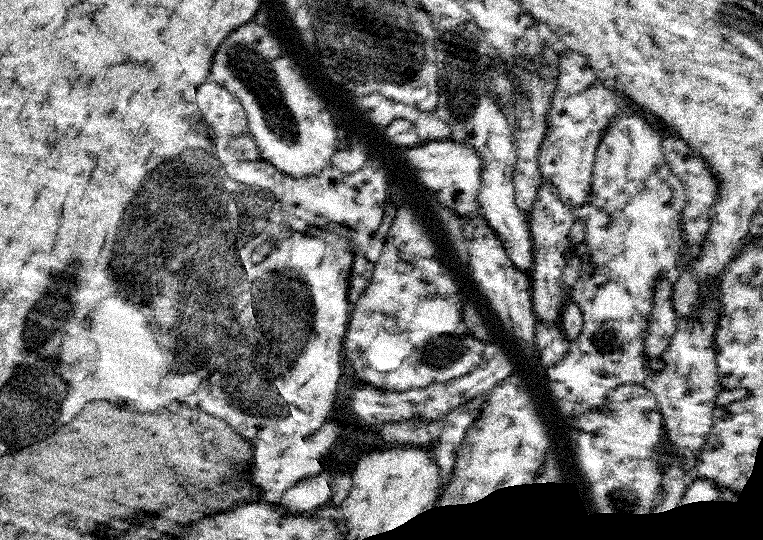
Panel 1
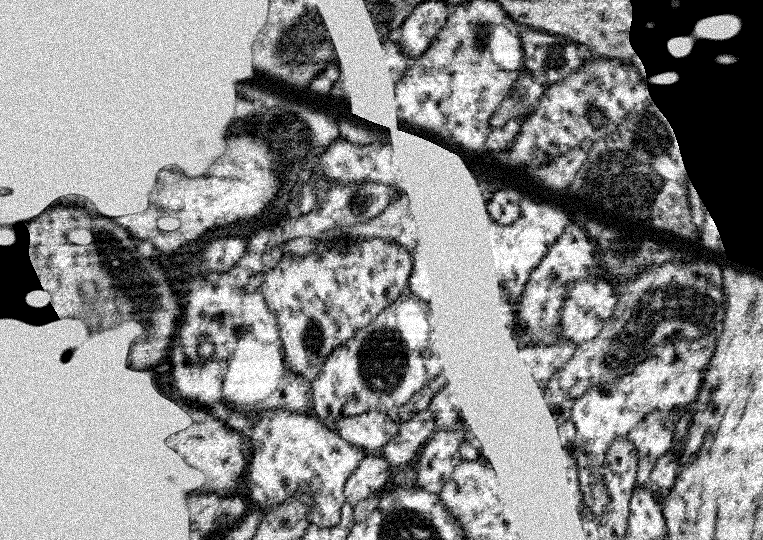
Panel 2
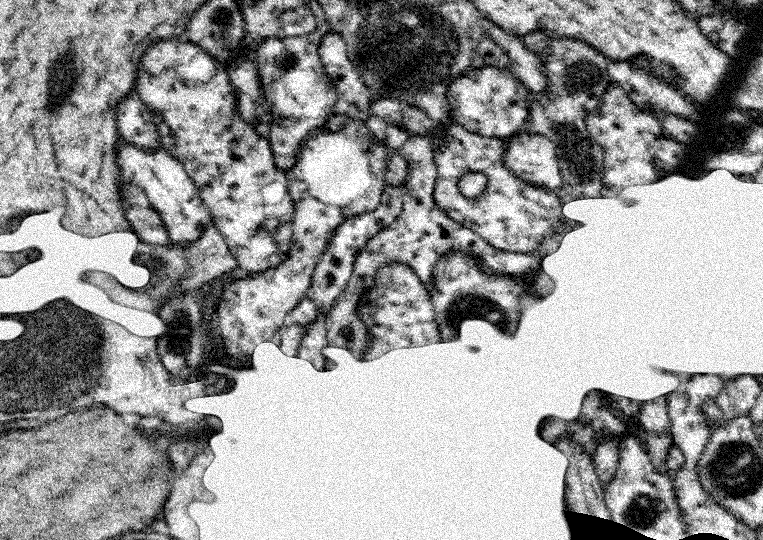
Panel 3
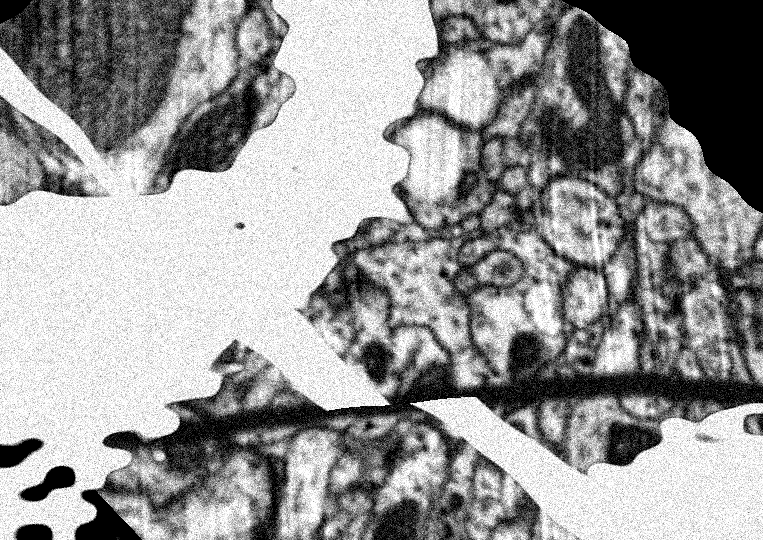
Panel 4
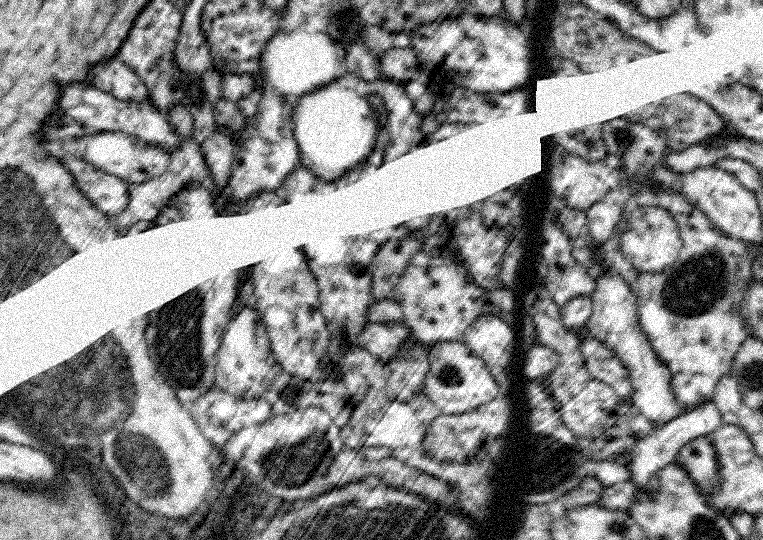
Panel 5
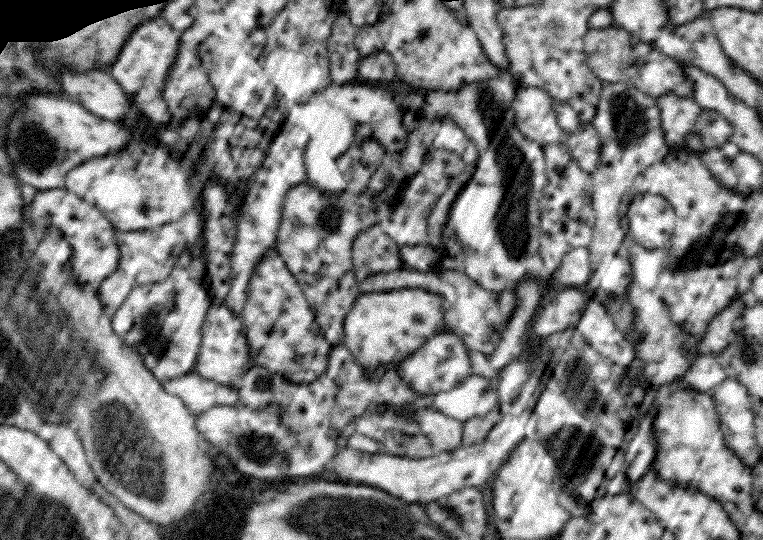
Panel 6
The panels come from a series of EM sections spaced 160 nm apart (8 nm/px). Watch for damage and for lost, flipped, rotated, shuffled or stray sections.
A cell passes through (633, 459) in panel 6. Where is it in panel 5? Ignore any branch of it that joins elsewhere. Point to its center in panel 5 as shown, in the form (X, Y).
(657, 449)

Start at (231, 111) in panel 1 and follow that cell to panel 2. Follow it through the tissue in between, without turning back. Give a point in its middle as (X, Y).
(424, 22)

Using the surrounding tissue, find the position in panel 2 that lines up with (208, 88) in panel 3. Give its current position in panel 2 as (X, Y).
(489, 60)

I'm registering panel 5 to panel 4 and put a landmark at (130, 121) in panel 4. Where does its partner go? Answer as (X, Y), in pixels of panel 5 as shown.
(126, 384)

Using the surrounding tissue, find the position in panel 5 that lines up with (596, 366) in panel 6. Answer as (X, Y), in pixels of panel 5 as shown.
(592, 398)

